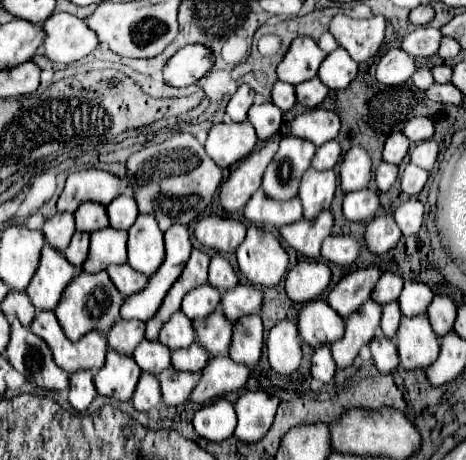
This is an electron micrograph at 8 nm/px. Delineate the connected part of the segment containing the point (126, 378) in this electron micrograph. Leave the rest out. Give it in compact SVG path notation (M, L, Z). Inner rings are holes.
M108 349L104 367L94 375L94 385L98 395L128 401L136 389L138 377L140 367L132 357L120 357L120 353L112 353L112 349Z

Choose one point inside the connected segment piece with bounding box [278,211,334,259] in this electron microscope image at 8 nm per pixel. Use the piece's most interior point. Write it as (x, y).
(305, 237)

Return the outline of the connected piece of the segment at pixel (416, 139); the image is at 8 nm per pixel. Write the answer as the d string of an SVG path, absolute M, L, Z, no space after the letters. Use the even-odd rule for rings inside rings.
M416 117L416 119L410 119L406 123L402 133L412 143L420 143L420 141L426 141L426 139L430 139L434 135L434 125L432 125L432 121L428 117Z

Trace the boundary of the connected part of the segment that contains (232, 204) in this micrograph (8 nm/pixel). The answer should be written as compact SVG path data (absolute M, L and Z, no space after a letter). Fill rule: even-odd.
M278 135L270 141L266 141L260 149L250 153L230 173L230 177L222 183L222 187L220 187L220 205L224 207L224 211L236 213L248 203L248 197L252 197L252 193L260 187L264 169L268 167L268 161L272 161L272 157L276 155L278 143L280 143Z

